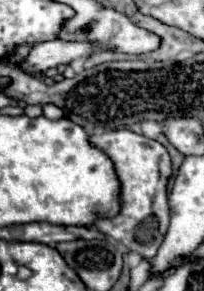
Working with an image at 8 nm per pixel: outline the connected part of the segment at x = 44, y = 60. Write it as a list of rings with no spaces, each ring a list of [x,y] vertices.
[[[43,42],[39,46],[33,46],[27,60],[23,60],[19,66],[23,72],[35,72],[35,70],[49,70],[59,68],[61,64],[71,64],[73,60],[91,54],[95,50],[95,44],[91,42]]]

